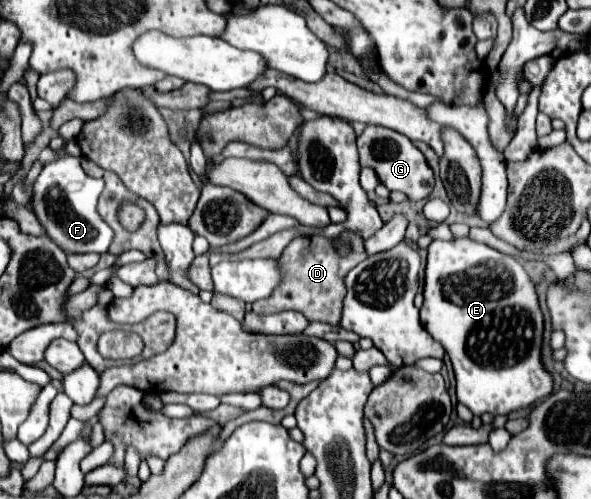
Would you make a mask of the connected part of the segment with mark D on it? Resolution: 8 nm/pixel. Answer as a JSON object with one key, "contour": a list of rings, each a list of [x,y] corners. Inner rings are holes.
{"contour":[[[345,232],[343,238],[349,240],[353,246],[351,254],[347,254],[343,258],[335,252],[331,242],[325,240],[325,236],[311,236],[311,238],[299,236],[299,238],[295,238],[293,244],[289,244],[283,250],[283,256],[281,256],[281,264],[283,264],[281,270],[287,272],[287,276],[283,276],[285,280],[279,284],[281,288],[277,288],[277,292],[273,292],[267,300],[255,302],[253,312],[273,314],[273,312],[283,312],[283,310],[297,310],[297,312],[303,312],[309,320],[337,324],[341,318],[341,302],[345,296],[343,278],[353,266],[357,266],[361,260],[367,258],[367,252],[363,248],[363,240],[357,234]]]}

